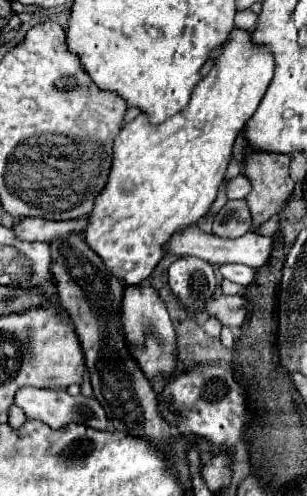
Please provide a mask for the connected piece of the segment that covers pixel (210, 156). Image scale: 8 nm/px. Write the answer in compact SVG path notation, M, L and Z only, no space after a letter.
M232 29L228 41L222 45L218 63L212 71L196 85L190 105L166 119L160 125L150 125L144 115L124 125L112 147L112 165L108 181L102 193L94 201L94 209L88 213L88 227L82 231L82 239L96 251L108 271L126 285L138 285L150 277L160 259L166 255L166 245L184 227L196 225L216 199L218 187L224 179L234 141L246 121L258 109L274 75L274 59L268 49L254 47L248 31Z

